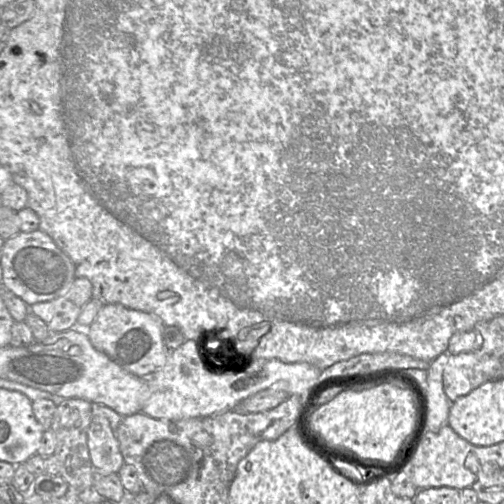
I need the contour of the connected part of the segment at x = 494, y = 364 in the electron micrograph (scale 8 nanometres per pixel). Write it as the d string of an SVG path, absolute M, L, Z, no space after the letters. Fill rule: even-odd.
M483 353L451 355L443 371L443 390L452 402L501 377L502 358Z

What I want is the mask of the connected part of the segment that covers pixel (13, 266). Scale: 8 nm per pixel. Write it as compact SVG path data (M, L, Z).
M45 232L18 233L5 240L1 255L2 285L22 299L28 306L53 301L63 296L72 285L75 267L68 257Z

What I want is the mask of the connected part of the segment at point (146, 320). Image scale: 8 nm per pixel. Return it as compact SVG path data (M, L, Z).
M121 304L104 305L93 323L85 329L92 345L124 370L147 378L162 368L170 351L163 341L165 325L150 313L127 308Z

